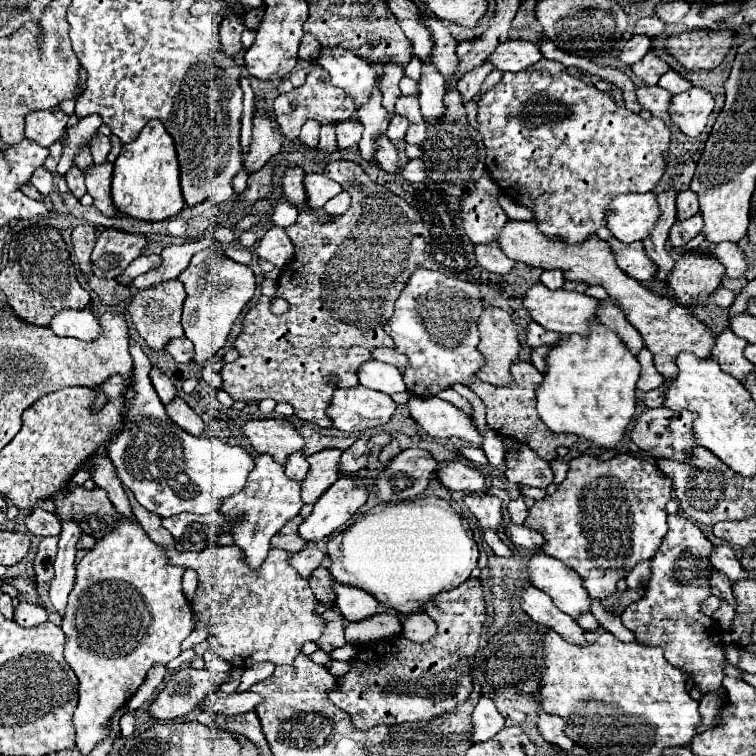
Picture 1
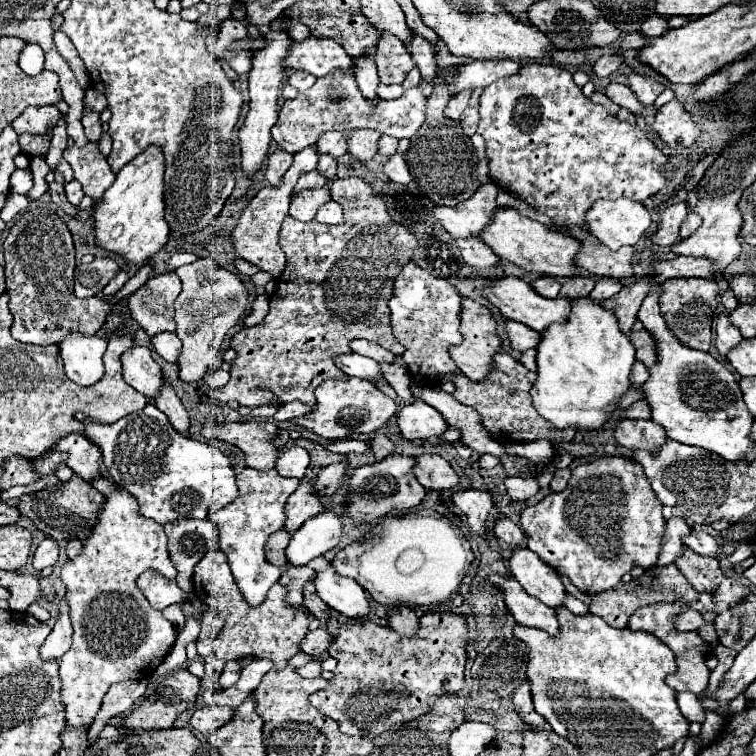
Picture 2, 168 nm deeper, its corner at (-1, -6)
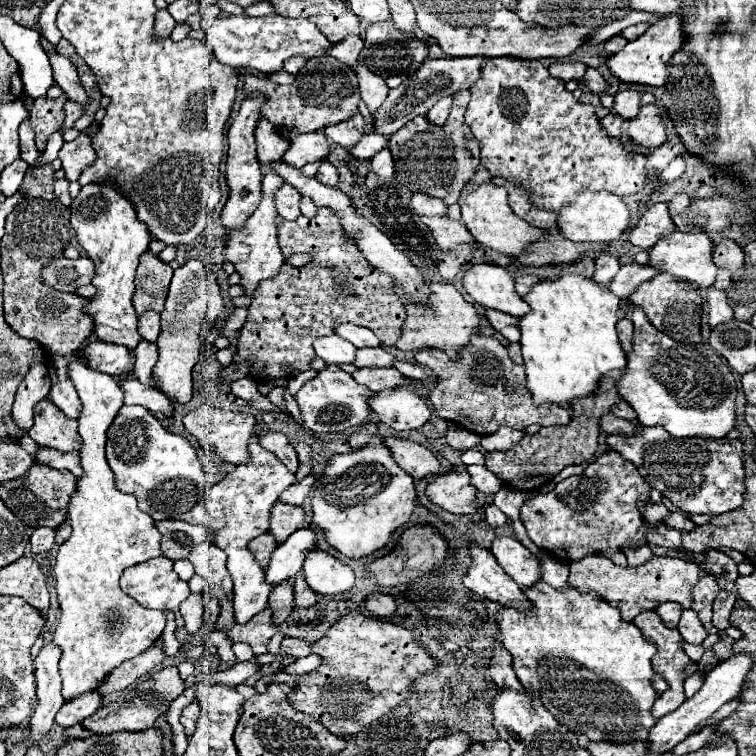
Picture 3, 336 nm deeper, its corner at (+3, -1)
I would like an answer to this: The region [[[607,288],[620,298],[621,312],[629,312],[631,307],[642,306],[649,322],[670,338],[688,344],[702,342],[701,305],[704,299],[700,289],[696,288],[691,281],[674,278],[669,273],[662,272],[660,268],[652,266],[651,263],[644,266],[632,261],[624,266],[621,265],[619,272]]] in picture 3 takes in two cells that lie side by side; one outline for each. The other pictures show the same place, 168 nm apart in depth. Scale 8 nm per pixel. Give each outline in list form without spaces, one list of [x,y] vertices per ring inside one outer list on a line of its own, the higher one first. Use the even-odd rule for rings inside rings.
[[[632,261],[624,266],[621,265],[619,272],[617,272],[617,275],[614,276],[612,282],[607,287],[615,296],[620,298],[621,305],[619,310],[621,312],[629,312],[631,307],[634,307],[634,304],[631,303],[633,291],[639,288],[640,284],[647,282],[647,280],[654,278],[656,274],[661,272],[660,268],[652,266],[651,263],[644,266]]]
[[[666,272],[656,274],[647,282],[639,285],[639,288],[633,291],[631,303],[634,306],[642,306],[645,314],[651,322],[664,334],[677,342],[688,344],[697,344],[702,342],[701,337],[701,316],[703,311],[701,305],[703,302],[700,289],[696,288],[689,280],[674,278]]]

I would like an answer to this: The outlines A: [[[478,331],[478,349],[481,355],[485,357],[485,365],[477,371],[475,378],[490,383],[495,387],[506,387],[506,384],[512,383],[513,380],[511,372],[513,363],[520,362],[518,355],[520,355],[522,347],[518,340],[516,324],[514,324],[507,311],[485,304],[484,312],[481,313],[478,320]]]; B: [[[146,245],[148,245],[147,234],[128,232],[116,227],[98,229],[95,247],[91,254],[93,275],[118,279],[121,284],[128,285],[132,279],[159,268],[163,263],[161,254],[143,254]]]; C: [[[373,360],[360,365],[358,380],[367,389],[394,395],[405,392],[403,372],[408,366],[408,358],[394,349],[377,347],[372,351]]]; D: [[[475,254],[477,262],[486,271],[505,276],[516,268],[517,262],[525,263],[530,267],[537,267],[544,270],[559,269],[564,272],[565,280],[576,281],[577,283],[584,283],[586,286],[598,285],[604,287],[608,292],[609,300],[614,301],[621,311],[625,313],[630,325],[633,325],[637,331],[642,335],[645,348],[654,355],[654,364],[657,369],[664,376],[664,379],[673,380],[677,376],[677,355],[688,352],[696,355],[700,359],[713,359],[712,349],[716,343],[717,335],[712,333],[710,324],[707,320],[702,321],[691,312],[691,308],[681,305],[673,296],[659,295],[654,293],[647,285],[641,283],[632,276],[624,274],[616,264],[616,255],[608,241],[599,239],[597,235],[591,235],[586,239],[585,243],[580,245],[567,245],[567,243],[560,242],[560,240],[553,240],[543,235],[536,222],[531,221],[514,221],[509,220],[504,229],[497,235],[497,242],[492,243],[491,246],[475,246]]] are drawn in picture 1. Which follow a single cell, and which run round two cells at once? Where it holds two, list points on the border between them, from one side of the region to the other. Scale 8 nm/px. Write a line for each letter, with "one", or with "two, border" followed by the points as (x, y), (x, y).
A: one
B: two, border (142, 254), (129, 265), (118, 278)
C: two, border (373, 360), (377, 359), (396, 366), (402, 372)
D: two, border (497, 241), (501, 250), (516, 262)

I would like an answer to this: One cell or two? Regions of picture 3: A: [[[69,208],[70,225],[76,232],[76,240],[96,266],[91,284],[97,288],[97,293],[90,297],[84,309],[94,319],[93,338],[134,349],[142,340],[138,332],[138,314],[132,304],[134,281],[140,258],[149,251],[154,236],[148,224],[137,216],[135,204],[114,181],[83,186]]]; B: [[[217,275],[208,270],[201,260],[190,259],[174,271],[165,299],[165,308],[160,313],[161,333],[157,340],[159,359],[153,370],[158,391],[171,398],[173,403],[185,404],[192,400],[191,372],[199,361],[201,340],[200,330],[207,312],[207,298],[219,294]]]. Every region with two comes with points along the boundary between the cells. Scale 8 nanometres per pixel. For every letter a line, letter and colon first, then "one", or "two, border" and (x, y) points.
A: one
B: one

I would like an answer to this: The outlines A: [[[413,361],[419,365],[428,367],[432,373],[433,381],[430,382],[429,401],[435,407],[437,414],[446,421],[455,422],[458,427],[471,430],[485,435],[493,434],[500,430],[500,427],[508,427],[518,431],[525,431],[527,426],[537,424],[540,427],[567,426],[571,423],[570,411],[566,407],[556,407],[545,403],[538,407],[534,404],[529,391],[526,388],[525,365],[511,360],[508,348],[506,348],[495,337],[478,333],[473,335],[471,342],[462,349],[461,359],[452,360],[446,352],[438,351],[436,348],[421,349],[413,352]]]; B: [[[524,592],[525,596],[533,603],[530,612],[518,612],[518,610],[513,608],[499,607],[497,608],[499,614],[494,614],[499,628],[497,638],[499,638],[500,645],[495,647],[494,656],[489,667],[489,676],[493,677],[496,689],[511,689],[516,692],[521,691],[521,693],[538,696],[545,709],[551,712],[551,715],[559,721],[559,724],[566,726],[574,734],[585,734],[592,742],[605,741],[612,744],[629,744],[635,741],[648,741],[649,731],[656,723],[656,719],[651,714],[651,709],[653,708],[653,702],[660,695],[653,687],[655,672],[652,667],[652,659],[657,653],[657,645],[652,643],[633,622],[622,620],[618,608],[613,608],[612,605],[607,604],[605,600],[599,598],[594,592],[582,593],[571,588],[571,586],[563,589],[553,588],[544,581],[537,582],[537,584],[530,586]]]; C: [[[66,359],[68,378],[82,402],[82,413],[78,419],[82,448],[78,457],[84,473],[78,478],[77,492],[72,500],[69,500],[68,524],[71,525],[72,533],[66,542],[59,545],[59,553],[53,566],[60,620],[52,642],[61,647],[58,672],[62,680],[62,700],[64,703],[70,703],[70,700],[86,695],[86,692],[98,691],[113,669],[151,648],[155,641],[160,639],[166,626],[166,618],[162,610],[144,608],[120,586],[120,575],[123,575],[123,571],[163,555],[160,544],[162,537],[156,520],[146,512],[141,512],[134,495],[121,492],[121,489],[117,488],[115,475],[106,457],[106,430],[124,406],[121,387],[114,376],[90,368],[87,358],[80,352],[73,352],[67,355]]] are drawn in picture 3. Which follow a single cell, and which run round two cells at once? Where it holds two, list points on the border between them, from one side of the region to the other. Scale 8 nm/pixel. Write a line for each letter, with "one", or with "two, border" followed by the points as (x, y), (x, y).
A: one
B: two, border (499, 645), (511, 657), (511, 667), (526, 692)
C: one

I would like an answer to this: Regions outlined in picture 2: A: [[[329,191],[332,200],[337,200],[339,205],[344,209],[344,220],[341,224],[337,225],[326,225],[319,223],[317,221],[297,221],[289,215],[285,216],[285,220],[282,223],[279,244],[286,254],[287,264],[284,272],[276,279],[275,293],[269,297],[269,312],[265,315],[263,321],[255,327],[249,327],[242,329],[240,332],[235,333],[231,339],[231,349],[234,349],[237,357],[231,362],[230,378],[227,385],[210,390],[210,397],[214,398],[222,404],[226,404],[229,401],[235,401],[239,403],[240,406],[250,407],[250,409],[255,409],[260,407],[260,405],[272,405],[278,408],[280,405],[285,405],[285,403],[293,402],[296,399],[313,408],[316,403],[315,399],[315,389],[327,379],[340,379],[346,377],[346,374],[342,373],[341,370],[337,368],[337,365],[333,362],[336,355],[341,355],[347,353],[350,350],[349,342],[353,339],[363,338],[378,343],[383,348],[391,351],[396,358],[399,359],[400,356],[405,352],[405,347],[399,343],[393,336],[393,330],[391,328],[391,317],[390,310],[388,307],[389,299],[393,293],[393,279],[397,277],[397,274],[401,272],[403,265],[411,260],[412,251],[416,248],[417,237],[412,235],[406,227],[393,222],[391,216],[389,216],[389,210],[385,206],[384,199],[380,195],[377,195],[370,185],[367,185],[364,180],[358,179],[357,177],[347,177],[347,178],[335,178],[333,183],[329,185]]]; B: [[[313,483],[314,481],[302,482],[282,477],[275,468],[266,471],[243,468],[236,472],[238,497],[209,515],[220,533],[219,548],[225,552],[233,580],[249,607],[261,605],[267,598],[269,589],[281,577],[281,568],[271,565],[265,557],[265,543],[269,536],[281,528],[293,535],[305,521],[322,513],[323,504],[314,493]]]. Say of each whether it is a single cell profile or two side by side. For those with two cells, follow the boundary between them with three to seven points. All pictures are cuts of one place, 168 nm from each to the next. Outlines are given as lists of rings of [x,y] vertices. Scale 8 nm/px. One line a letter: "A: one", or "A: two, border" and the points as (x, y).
A: one
B: two, border (301, 481), (284, 503), (284, 522), (282, 527)

